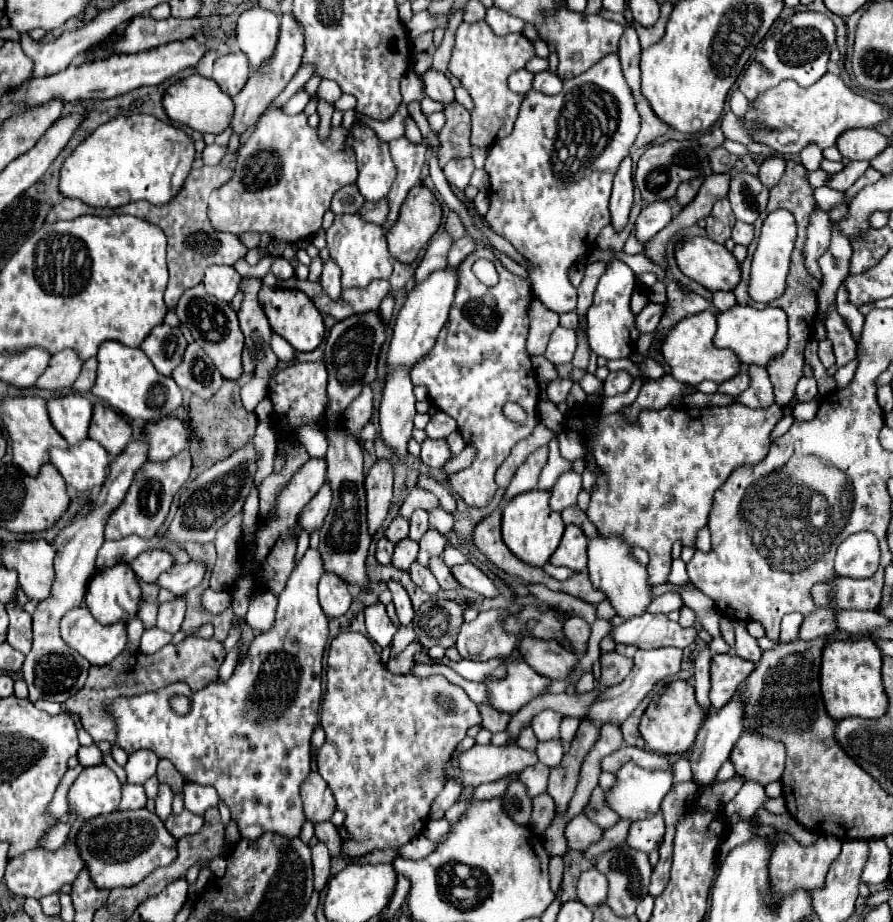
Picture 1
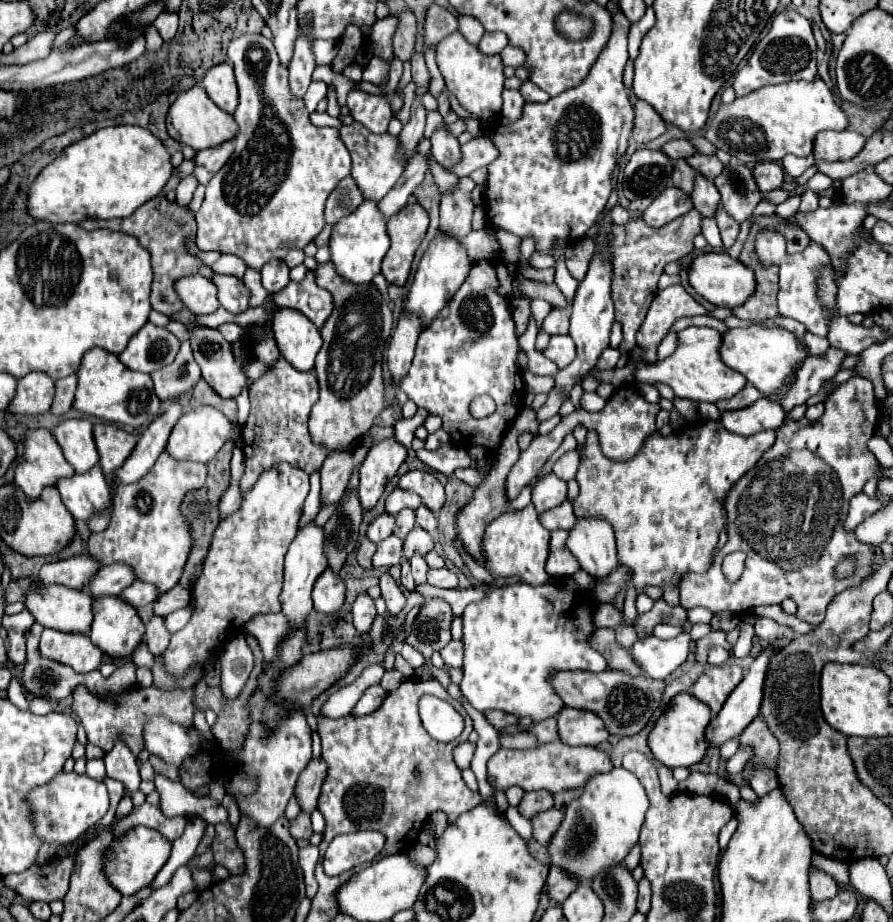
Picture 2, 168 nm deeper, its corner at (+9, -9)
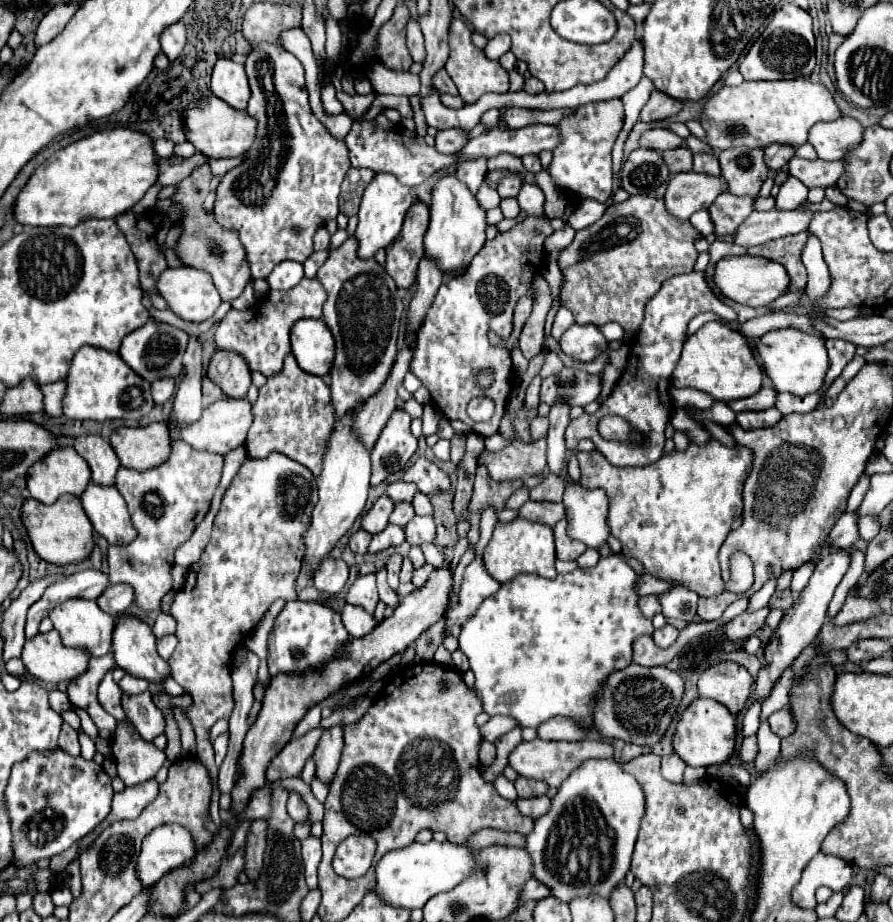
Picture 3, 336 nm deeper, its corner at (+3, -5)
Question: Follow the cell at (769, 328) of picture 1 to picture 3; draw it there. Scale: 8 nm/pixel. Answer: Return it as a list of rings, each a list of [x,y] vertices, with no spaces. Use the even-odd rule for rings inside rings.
[[[774,330],[764,334],[756,340],[756,352],[762,362],[764,374],[770,378],[772,386],[778,392],[790,392],[796,396],[806,396],[816,392],[822,382],[824,374],[828,370],[828,354],[824,348],[824,340],[816,336],[808,336],[800,330]]]

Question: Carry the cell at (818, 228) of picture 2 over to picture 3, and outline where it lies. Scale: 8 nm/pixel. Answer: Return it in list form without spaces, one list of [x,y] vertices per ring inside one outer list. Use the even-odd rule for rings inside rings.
[[[800,204],[794,210],[770,210],[770,212],[752,212],[748,220],[740,226],[734,236],[734,242],[748,248],[758,246],[788,234],[806,232],[814,212]]]

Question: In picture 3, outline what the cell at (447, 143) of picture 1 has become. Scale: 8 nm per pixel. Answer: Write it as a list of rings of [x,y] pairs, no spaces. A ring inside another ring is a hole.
[[[440,70],[440,72],[434,76],[432,84],[434,84],[434,88],[438,88],[440,92],[448,92],[448,94],[452,94],[452,96],[458,96],[458,90],[456,90],[456,86],[454,86],[454,82],[452,82],[452,78],[448,76],[446,70]]]

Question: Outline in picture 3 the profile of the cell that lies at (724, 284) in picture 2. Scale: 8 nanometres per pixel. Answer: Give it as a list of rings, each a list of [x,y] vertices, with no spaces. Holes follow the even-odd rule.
[[[748,254],[726,256],[714,268],[714,284],[730,300],[738,304],[746,304],[750,308],[762,308],[784,294],[784,290],[788,288],[788,274],[784,274],[784,266],[766,258],[756,258]]]

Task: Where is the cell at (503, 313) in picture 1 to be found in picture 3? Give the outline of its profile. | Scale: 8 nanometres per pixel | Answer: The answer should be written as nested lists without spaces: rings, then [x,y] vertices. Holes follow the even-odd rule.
[[[524,218],[524,222],[516,224],[512,230],[498,234],[492,242],[486,242],[484,248],[480,250],[480,254],[476,254],[476,258],[472,260],[472,266],[468,266],[468,270],[462,276],[450,278],[440,286],[440,290],[436,294],[436,302],[432,304],[432,310],[428,310],[428,318],[424,320],[424,324],[416,336],[414,356],[410,360],[410,372],[422,382],[424,388],[428,388],[432,402],[442,410],[442,414],[446,418],[464,422],[474,434],[480,434],[484,438],[498,432],[498,422],[506,412],[506,406],[508,406],[508,400],[512,394],[512,386],[514,386],[514,366],[510,360],[510,352],[506,348],[492,346],[488,340],[488,332],[496,332],[502,340],[506,340],[510,336],[512,312],[514,312],[518,298],[532,294],[532,276],[534,276],[536,266],[532,264],[530,258],[538,258],[538,264],[542,264],[542,260],[544,260],[542,244],[544,244],[544,238],[550,234],[552,234],[550,220],[536,222],[536,218]],[[486,372],[492,372],[494,382],[488,388],[480,388],[478,378],[484,376]],[[474,396],[488,396],[496,402],[494,416],[484,424],[472,422],[472,418],[466,414],[466,406]]]

